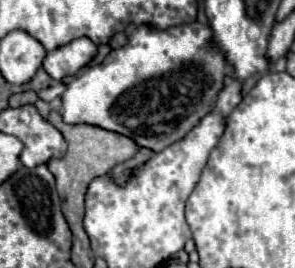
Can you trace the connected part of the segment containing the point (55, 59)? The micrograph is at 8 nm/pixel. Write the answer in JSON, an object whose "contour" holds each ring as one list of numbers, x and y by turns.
{"contour":[[86,36,76,38,72,42,56,48,54,52,48,52,48,56,44,60,44,70,54,80,74,76,82,66,86,66,96,56,96,52,98,52,98,48,92,40,88,40]]}

